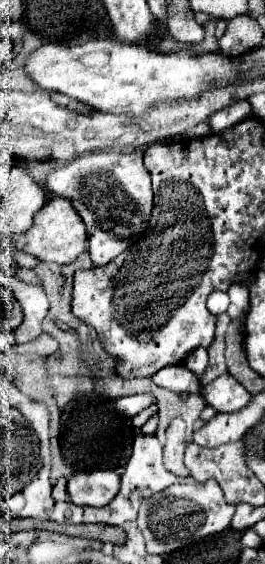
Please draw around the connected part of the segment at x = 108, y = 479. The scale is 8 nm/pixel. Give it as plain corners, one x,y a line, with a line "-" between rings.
114,469
80,471
68,477
68,495
74,505
104,507
120,489
120,475

